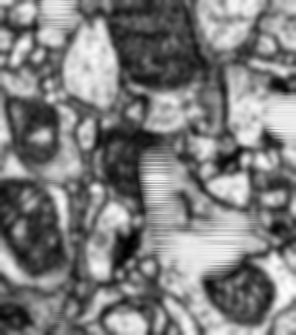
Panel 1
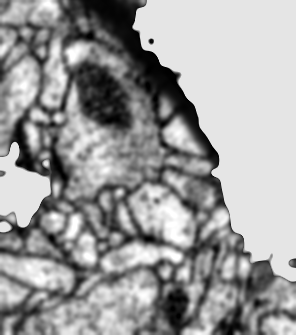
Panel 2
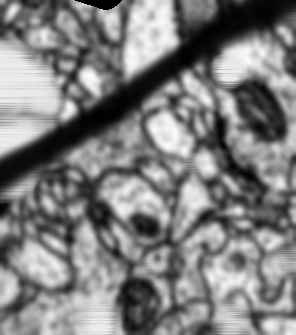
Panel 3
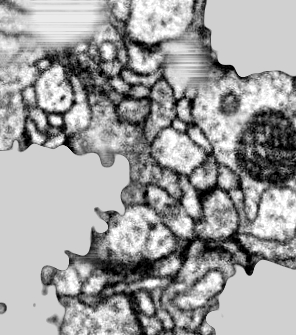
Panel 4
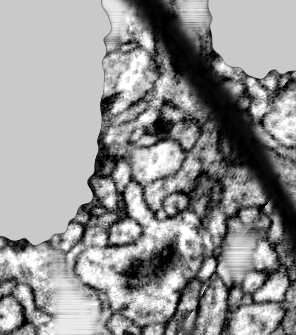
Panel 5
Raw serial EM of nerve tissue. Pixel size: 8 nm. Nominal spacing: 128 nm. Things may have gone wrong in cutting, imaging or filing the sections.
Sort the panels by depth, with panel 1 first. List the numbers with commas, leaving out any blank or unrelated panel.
1, 5, 3, 2, 4

